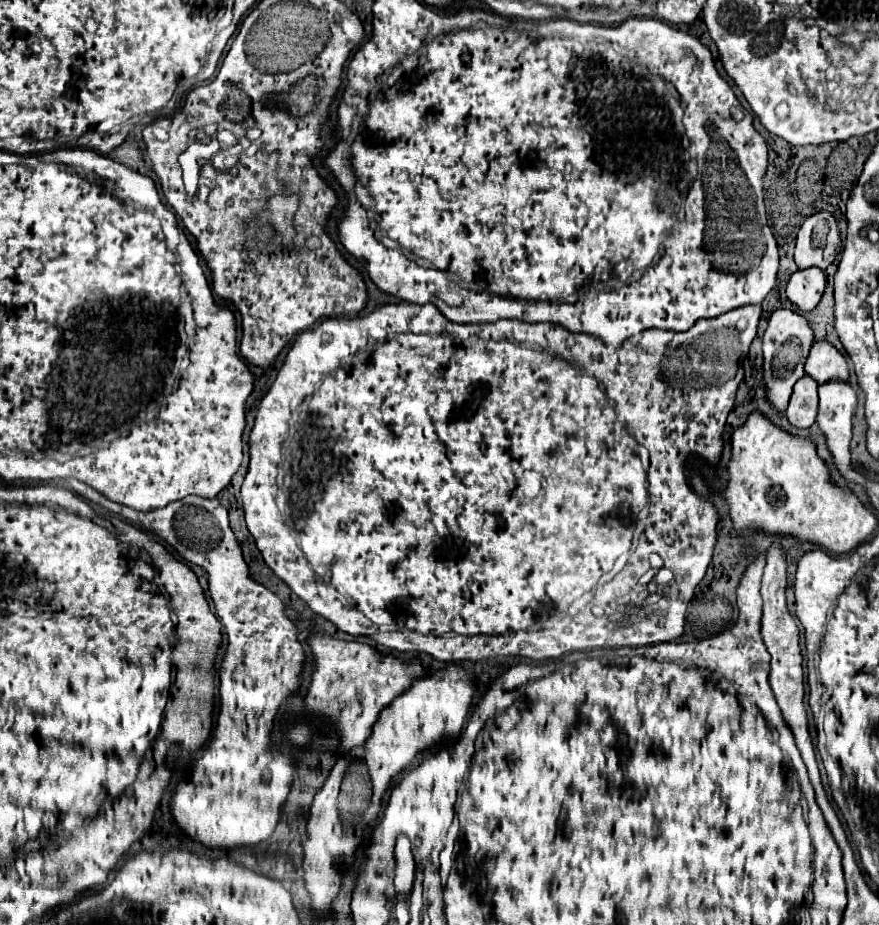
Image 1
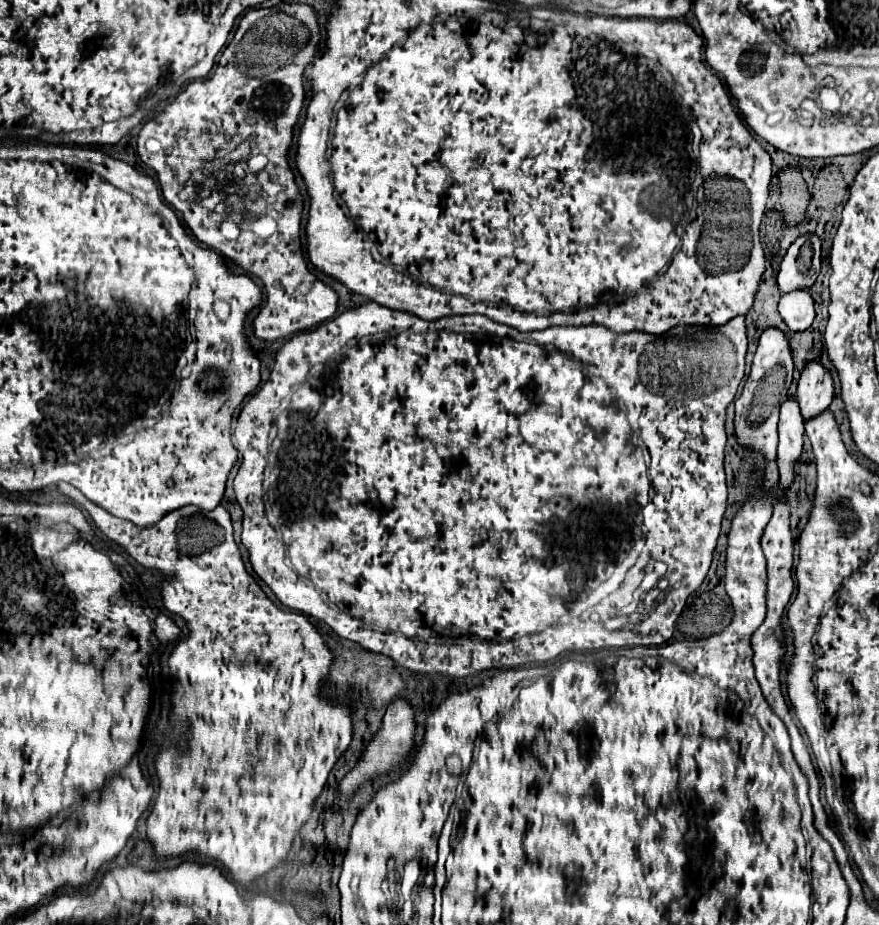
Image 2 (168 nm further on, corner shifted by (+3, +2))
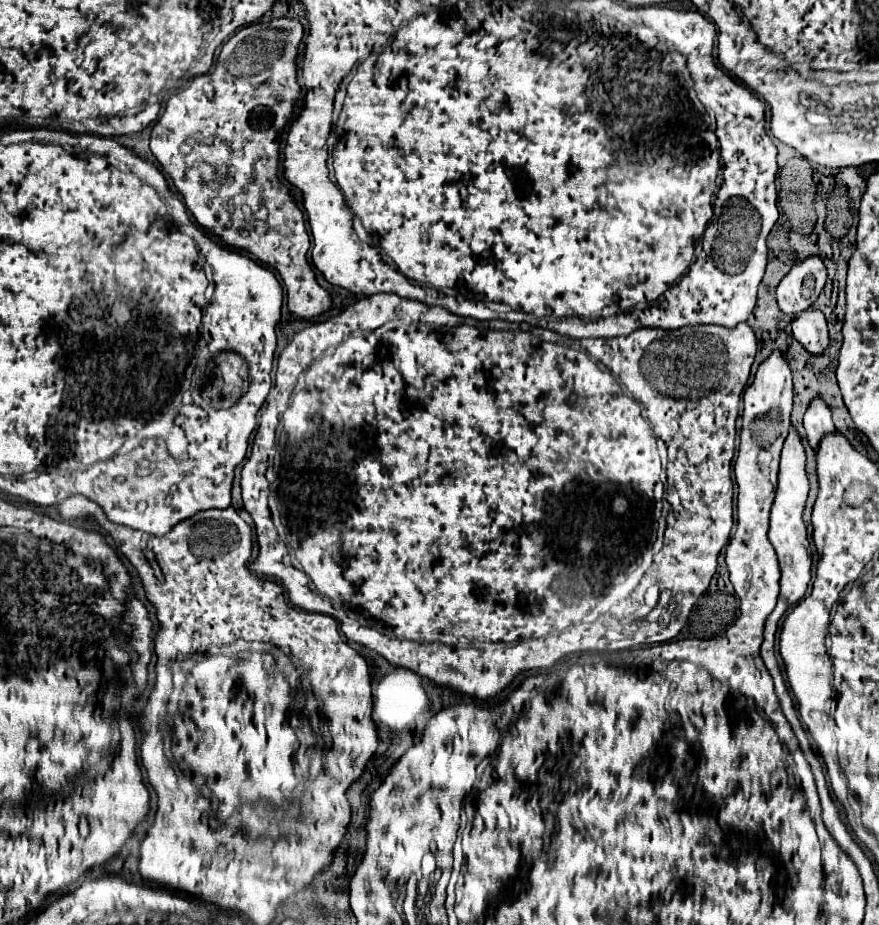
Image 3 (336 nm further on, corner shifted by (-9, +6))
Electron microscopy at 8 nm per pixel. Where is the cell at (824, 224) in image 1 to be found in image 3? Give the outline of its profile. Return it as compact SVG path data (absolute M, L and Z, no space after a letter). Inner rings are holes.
M819 255L797 263L777 287L777 303L783 313L799 313L813 305L827 281L827 267Z

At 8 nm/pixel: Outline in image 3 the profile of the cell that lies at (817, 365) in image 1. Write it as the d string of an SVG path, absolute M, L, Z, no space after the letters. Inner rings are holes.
M815 397L807 411L805 411L805 419L803 419L803 425L805 425L805 431L807 431L807 439L809 443L813 445L813 449L817 449L819 445L819 439L831 431L835 431L835 425L831 421L831 409L829 405L821 399L821 397Z

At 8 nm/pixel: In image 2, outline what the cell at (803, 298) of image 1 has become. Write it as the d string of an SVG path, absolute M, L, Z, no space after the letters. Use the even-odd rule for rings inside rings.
M793 291L793 295L783 295L779 301L779 315L791 331L807 331L815 319L813 297L809 291Z

